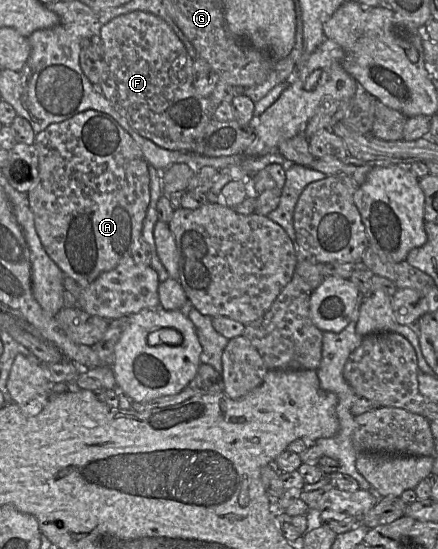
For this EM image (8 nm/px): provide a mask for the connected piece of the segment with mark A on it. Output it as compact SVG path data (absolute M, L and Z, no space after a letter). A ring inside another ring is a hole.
M93 109L78 113L65 121L50 124L36 135L34 144L38 150L39 173L27 195L34 215L36 231L45 251L62 272L74 279L81 288L86 287L101 273L114 269L124 256L131 255L133 247L142 235L143 223L150 203L149 164L139 145L112 116Z

